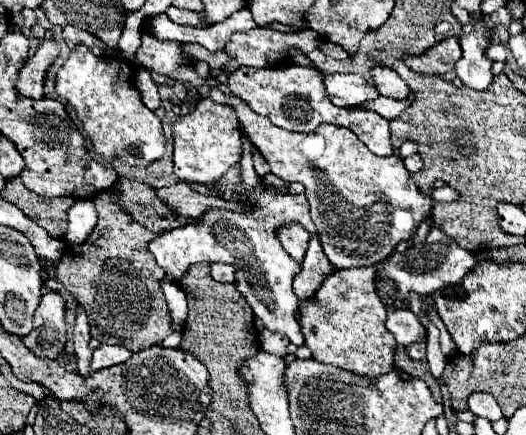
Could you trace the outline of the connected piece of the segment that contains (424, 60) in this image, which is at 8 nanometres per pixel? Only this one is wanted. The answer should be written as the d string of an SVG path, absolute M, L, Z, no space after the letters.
M448 37L420 55L404 55L402 61L416 73L422 75L444 75L454 69L456 61L462 57L458 37Z

